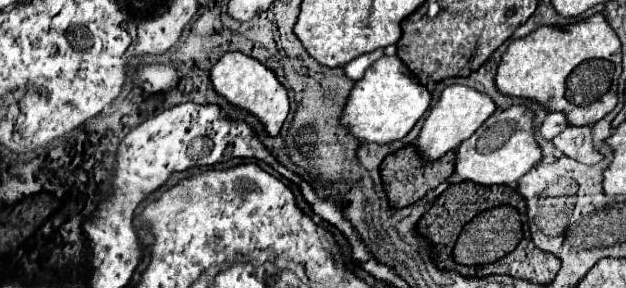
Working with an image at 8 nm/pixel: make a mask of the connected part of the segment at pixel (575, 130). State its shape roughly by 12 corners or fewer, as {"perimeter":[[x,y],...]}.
{"perimeter":[[568,126],[552,142],[582,164],[598,164],[590,126]]}

